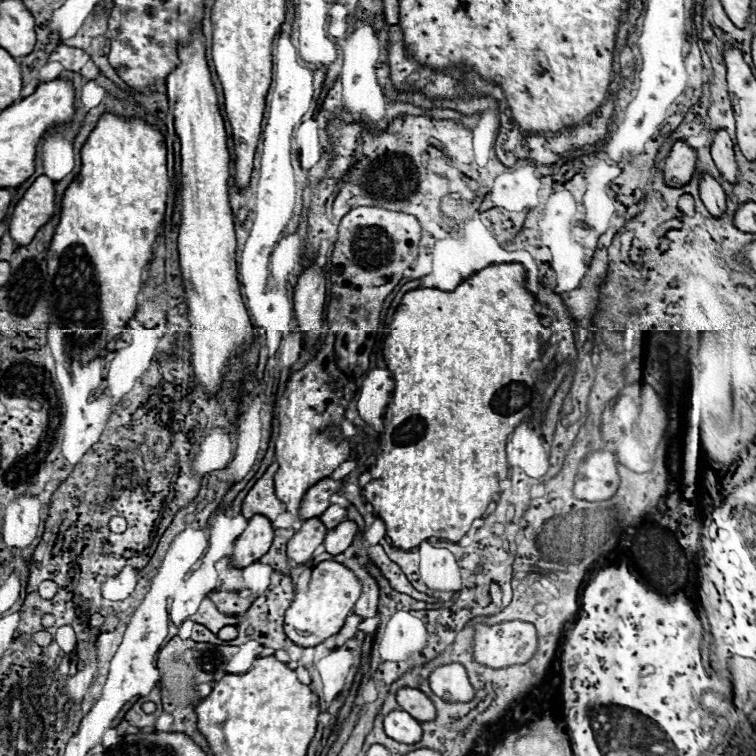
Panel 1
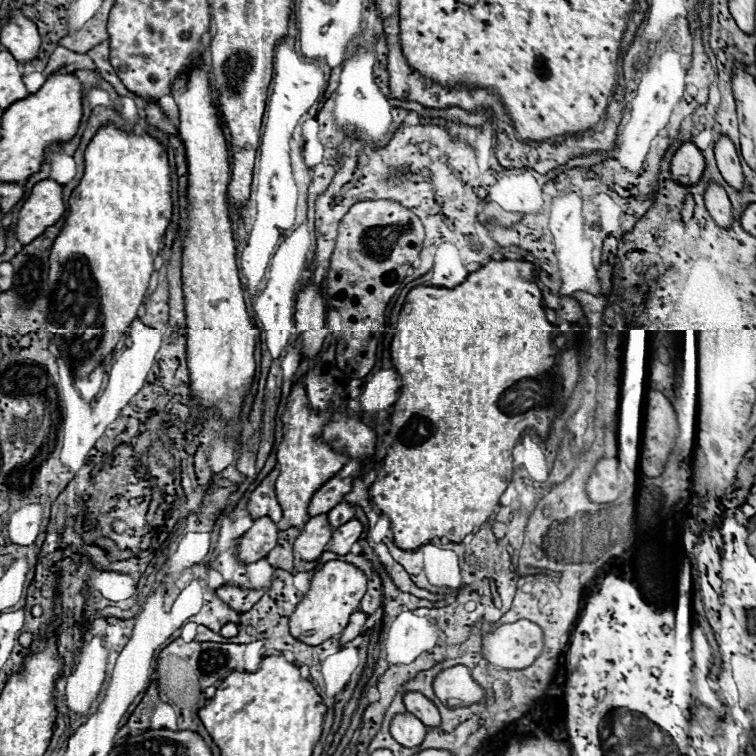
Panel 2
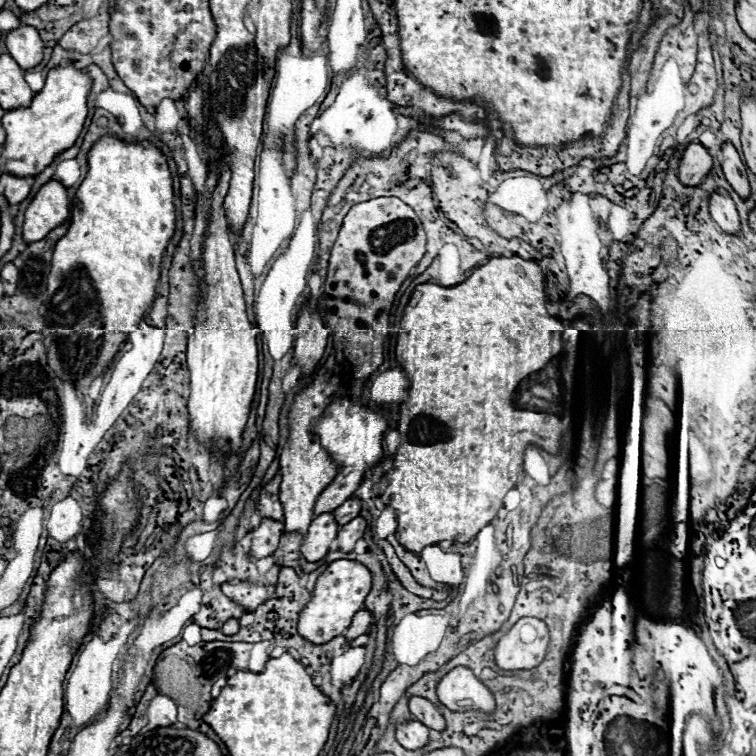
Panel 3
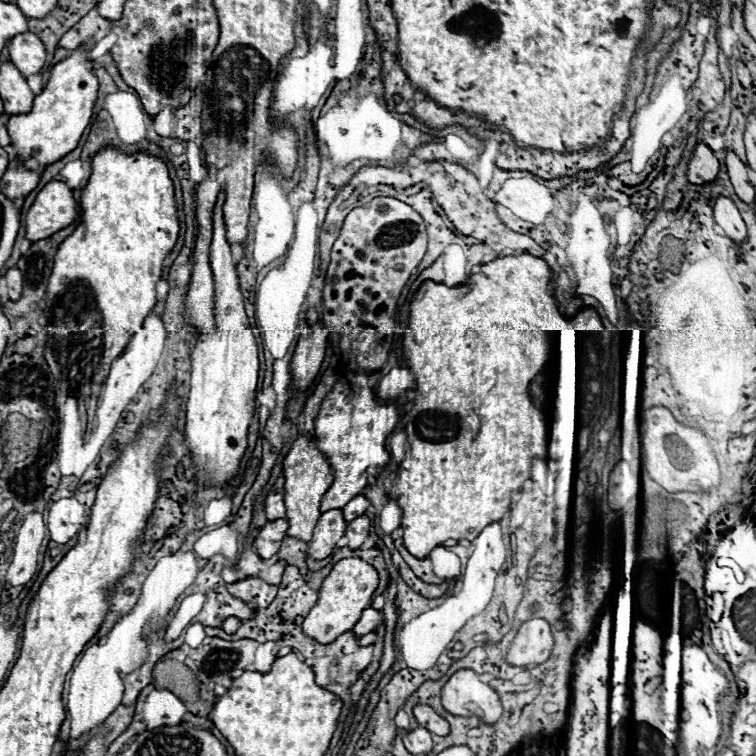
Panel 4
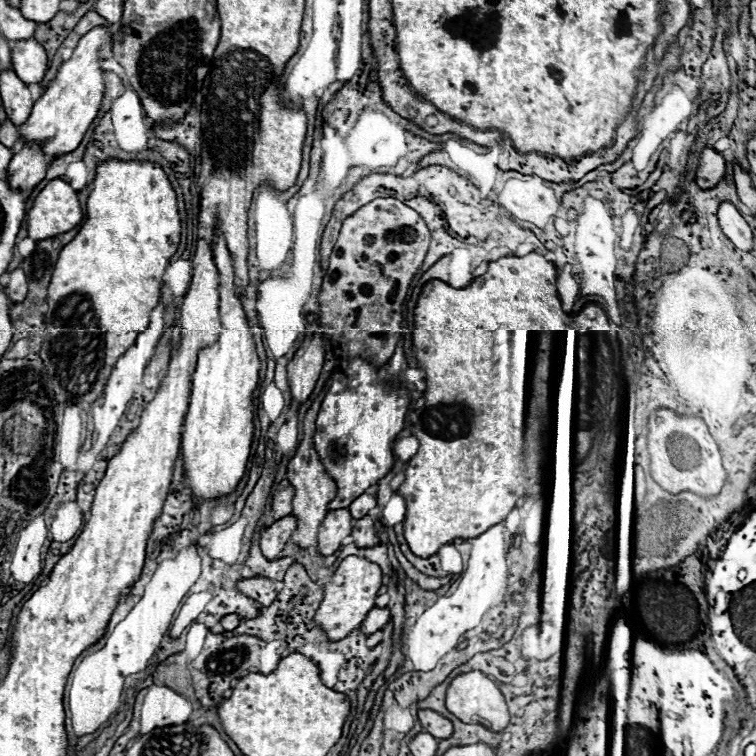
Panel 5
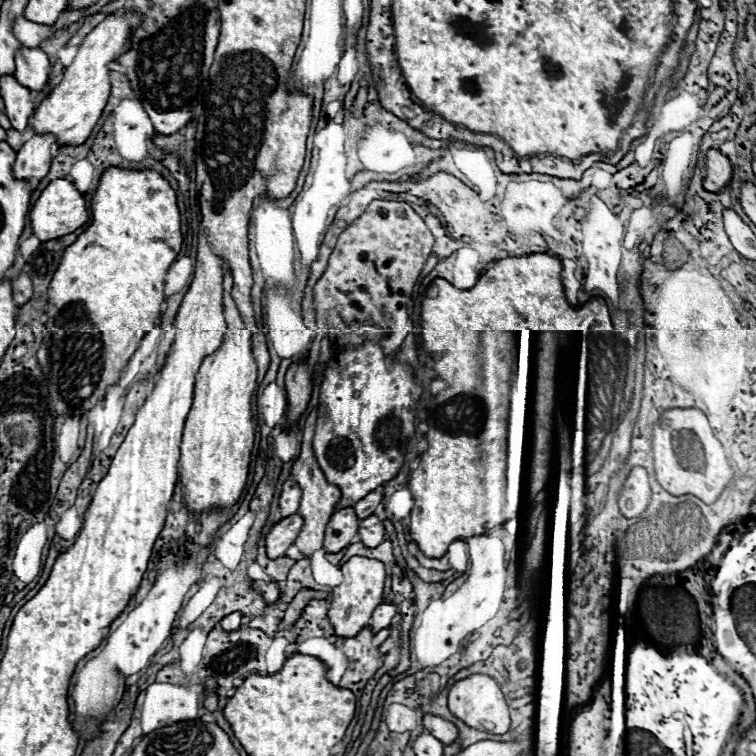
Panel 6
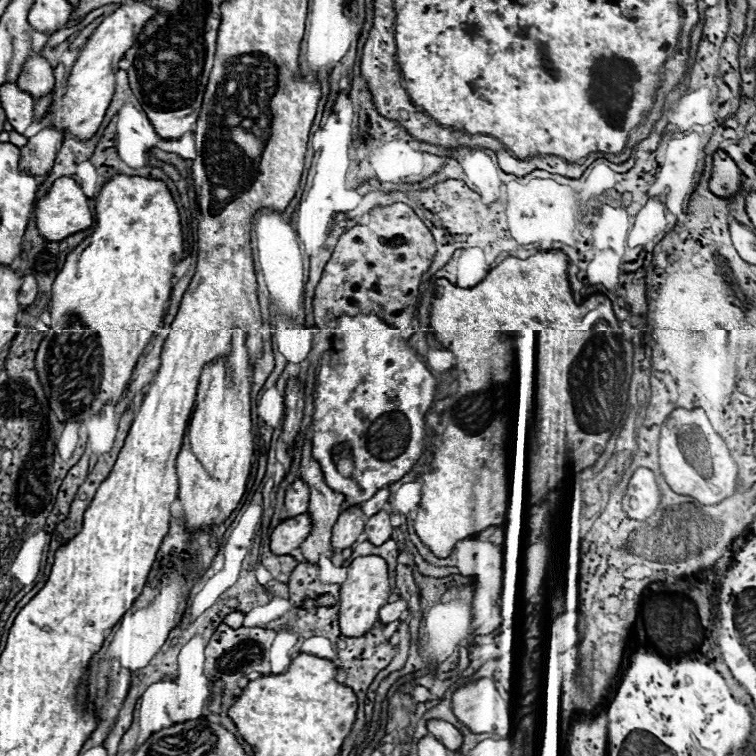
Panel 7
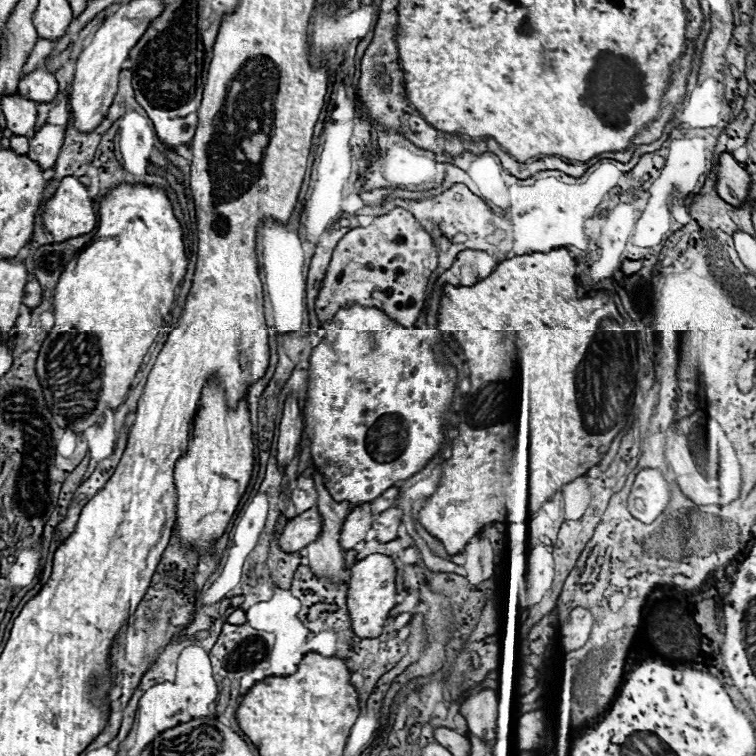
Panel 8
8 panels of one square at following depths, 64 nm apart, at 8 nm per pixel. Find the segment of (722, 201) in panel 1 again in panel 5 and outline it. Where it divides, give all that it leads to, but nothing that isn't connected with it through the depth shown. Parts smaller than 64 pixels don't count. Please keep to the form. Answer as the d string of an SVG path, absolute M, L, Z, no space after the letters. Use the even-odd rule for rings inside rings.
M722 202L718 206L718 224L736 248L740 248L744 252L750 252L752 232L750 232L750 226L746 224L746 220L742 218L742 214L734 208L734 204Z

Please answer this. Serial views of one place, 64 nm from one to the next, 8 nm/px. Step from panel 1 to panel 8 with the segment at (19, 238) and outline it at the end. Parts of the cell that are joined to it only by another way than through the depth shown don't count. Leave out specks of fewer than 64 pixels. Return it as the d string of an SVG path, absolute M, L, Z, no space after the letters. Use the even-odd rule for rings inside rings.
M66 176L60 180L54 196L44 204L42 226L54 240L68 240L70 236L82 236L94 230L96 214L92 198L78 178Z

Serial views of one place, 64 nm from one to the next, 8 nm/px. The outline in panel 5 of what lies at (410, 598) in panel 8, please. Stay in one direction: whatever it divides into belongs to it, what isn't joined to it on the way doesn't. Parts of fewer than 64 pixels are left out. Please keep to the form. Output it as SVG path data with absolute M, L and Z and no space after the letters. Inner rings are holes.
M374 607L364 618L364 622L360 624L360 630L364 634L372 634L376 630L380 630L384 624L390 621L390 611L387 608Z

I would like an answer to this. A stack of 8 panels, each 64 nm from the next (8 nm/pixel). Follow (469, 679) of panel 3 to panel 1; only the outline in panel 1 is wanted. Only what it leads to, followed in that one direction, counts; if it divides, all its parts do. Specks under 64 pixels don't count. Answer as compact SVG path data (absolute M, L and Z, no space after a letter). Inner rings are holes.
M458 662L436 666L428 680L432 692L444 700L468 702L474 698L474 688L468 682L464 666Z

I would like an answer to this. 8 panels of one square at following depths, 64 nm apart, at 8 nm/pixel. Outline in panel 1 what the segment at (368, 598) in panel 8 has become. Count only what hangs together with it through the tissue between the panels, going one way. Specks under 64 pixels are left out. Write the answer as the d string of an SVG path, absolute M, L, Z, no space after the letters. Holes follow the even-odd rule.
M324 560L312 570L312 578L308 580L306 592L296 592L290 608L284 614L284 632L286 636L304 648L318 646L326 638L340 632L344 620L352 614L356 600L360 598L362 584L360 580L344 566L334 560Z

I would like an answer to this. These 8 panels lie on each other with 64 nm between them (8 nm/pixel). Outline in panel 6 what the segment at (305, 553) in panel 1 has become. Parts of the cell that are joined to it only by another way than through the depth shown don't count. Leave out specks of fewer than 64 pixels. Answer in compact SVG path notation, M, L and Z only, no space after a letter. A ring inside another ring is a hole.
M342 508L336 510L330 516L330 522L324 532L324 550L328 554L336 554L342 548L350 544L350 540L358 532L358 518L354 514L354 508Z

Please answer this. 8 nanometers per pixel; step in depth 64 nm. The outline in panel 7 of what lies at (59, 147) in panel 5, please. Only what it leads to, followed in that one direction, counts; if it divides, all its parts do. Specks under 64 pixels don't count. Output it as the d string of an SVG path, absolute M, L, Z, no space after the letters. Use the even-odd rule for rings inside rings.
M136 2L132 6L120 6L114 14L102 20L102 24L88 38L86 46L80 50L78 60L72 66L72 72L66 82L66 94L54 100L52 108L42 118L52 120L50 128L76 136L78 140L88 140L90 136L94 136L112 100L110 96L114 94L114 72L118 70L116 64L122 60L126 50L130 50L130 44L134 44L134 36L142 32L142 24L146 24L150 16L154 16L154 8L144 2Z

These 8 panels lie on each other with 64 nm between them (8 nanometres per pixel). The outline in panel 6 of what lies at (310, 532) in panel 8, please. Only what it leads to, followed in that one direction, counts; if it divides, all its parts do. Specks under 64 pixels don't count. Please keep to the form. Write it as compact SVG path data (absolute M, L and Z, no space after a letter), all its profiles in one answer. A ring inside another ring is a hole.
M298 514L282 518L266 536L266 554L268 558L280 558L288 550L288 546L296 540L302 528L302 518Z

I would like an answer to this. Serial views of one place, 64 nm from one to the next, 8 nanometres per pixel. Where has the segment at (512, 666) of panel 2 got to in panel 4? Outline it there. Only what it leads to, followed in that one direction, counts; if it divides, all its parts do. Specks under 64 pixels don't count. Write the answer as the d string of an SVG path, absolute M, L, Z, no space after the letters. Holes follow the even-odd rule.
M532 618L520 624L502 660L508 666L536 666L548 660L552 646L554 636L550 632L550 624L542 618Z

